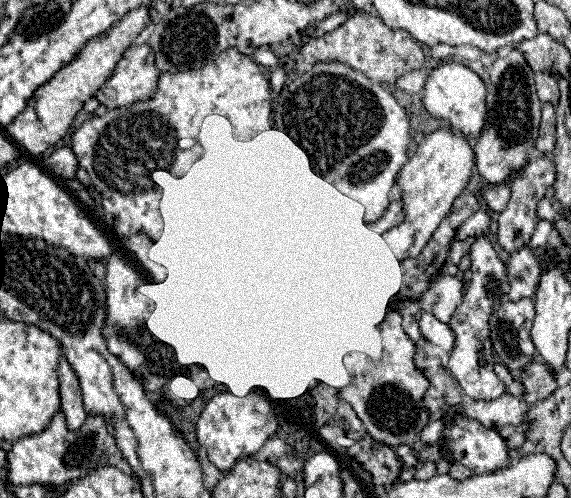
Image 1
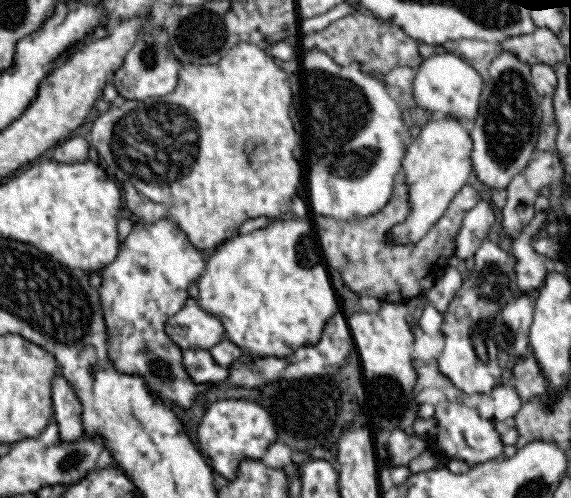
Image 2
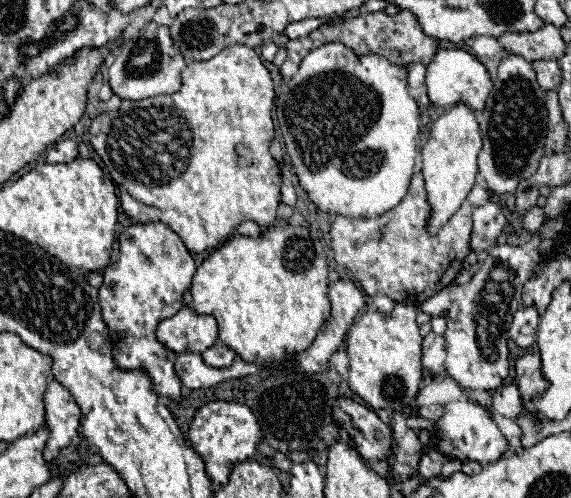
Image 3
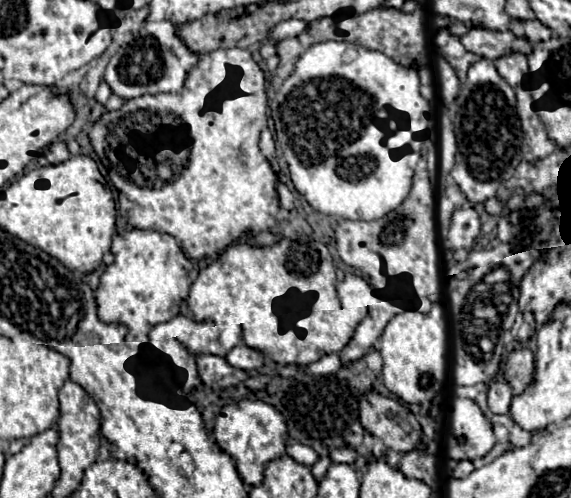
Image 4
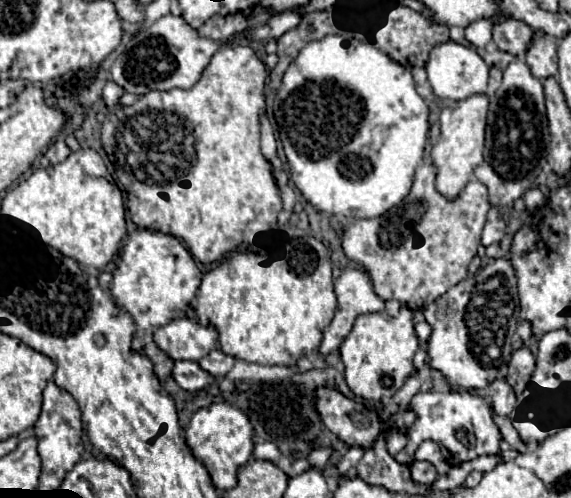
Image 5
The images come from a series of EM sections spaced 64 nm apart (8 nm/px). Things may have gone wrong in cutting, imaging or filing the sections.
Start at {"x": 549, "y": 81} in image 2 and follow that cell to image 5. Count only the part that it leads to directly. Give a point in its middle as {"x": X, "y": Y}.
{"x": 542, "y": 57}

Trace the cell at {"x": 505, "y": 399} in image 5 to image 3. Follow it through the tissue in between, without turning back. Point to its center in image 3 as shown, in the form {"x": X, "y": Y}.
{"x": 507, "y": 402}

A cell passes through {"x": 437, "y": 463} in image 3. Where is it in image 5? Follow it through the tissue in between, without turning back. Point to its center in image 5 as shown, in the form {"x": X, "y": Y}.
{"x": 422, "y": 472}

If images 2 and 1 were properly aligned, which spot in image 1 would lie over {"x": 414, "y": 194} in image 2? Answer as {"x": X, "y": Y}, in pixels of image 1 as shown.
{"x": 417, "y": 200}

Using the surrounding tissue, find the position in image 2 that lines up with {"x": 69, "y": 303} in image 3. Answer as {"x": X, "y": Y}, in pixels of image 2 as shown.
{"x": 74, "y": 302}

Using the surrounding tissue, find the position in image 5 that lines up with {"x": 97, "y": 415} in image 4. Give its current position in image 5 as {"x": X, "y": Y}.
{"x": 79, "y": 417}

